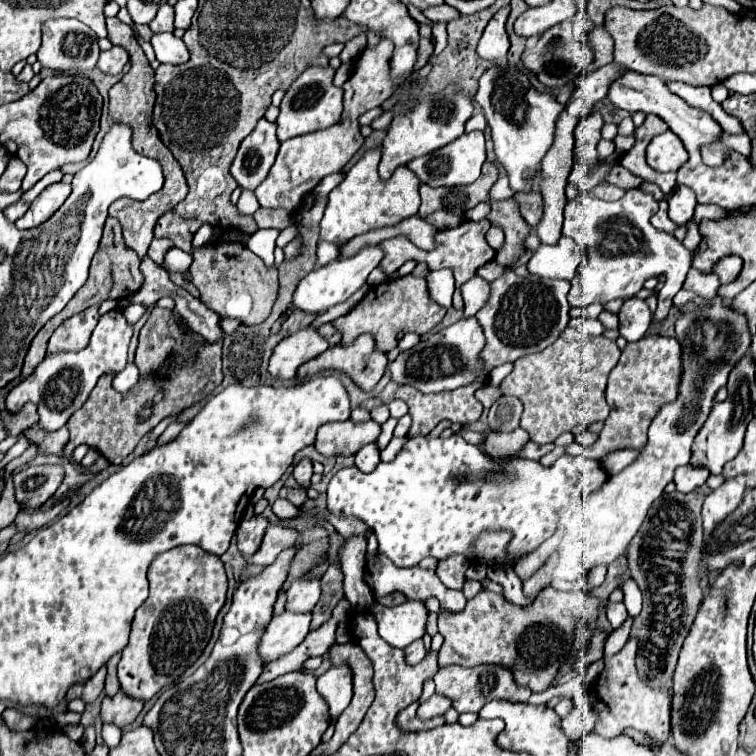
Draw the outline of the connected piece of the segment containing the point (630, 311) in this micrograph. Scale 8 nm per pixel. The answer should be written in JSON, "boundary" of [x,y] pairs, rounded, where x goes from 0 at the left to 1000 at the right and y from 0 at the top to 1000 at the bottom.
{"boundary":[[[831,394],[825,397],[817,421],[820,421],[820,431],[817,431],[820,444],[828,447],[828,452],[844,452],[854,442],[862,426],[862,413],[852,397]]]}

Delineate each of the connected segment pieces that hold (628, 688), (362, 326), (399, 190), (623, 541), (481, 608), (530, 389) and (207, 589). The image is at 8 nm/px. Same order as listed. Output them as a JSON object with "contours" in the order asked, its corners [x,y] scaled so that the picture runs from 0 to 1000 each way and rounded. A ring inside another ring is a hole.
{"contours":[[[[833,841],[831,849],[825,852],[825,857],[812,865],[812,868],[799,868],[799,886],[794,892],[794,918],[786,923],[783,929],[783,939],[791,944],[791,955],[786,960],[786,971],[796,974],[796,976],[815,976],[820,971],[825,971],[825,966],[836,963],[841,968],[854,971],[865,987],[876,987],[884,976],[886,976],[886,910],[876,907],[876,910],[865,910],[860,905],[854,905],[844,889],[841,889],[841,860],[844,860],[844,844]]],[[[545,362],[508,373],[500,378],[492,378],[489,386],[479,394],[479,399],[458,418],[442,423],[442,431],[452,439],[452,455],[463,455],[471,444],[489,439],[497,444],[497,458],[505,466],[516,466],[526,452],[524,452],[524,439],[550,439],[550,442],[563,442],[569,439],[590,415],[590,407],[579,405],[563,381],[563,368],[550,368]]],[[[503,196],[484,198],[481,206],[458,228],[455,238],[437,254],[434,272],[423,294],[423,317],[460,320],[474,310],[505,299],[521,299],[529,291],[542,288],[553,280],[556,272],[553,233],[540,220],[526,220],[513,238],[503,238],[500,214],[503,214]]],[[[902,381],[894,389],[894,397],[899,402],[921,405],[921,410],[902,410],[892,431],[894,450],[902,458],[902,497],[897,524],[892,532],[878,534],[870,542],[857,566],[857,585],[833,616],[828,616],[820,627],[807,630],[802,640],[783,656],[780,632],[778,638],[772,635],[772,640],[765,640],[762,651],[757,648],[757,664],[743,672],[743,676],[755,675],[757,685],[738,722],[741,738],[730,757],[733,765],[759,770],[765,762],[778,759],[786,749],[807,746],[828,730],[833,714],[852,690],[857,672],[868,659],[876,656],[881,640],[889,638],[892,622],[910,614],[913,590],[942,542],[942,529],[947,519],[960,511],[963,495],[992,460],[995,450],[989,437],[989,421],[958,402],[955,394],[947,392],[944,397],[934,399],[918,386]],[[778,656],[780,661],[771,669],[771,659]]],[[[722,778],[706,794],[706,799],[688,804],[669,796],[661,786],[635,780],[619,794],[611,812],[582,812],[579,833],[587,841],[587,854],[579,862],[579,878],[632,881],[661,878],[677,886],[680,899],[688,907],[698,907],[704,915],[717,915],[730,907],[735,889],[743,878],[757,873],[759,865],[759,828],[765,820],[786,823],[796,796],[775,783],[738,783]]],[[[749,434],[733,455],[720,466],[690,471],[680,479],[680,489],[664,503],[664,519],[690,529],[693,545],[688,566],[701,574],[709,587],[733,585],[741,574],[759,563],[778,566],[786,558],[799,558],[807,548],[799,516],[807,489],[820,474],[820,460],[799,444],[770,444],[762,434]]],[[[238,722],[209,733],[196,751],[196,770],[198,770],[198,788],[180,807],[172,849],[161,860],[161,873],[156,878],[156,897],[161,913],[167,913],[167,918],[183,926],[198,926],[217,907],[228,907],[243,892],[243,886],[262,873],[262,868],[275,852],[275,844],[280,841],[286,812],[299,796],[299,775],[302,775],[294,741],[280,738],[280,733],[272,733],[262,722]]]]}

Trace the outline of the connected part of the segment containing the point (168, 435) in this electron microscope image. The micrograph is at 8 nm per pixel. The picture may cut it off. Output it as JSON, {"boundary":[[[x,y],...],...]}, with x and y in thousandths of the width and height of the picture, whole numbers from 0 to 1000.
{"boundary":[[[234,556],[226,560],[209,579],[206,590],[220,587],[230,582],[230,579],[233,579],[233,577],[235,577],[235,574],[241,570],[243,563],[243,560],[235,558]]]}

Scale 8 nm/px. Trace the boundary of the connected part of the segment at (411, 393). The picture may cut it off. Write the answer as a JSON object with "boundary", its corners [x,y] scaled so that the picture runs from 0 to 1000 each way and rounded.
{"boundary":[[[635,497],[630,500],[630,505],[614,511],[614,513],[606,513],[606,516],[598,516],[598,519],[579,519],[579,521],[553,521],[553,516],[548,516],[548,511],[526,511],[526,516],[521,519],[519,526],[529,526],[540,534],[540,548],[545,550],[545,563],[540,569],[540,579],[548,579],[548,577],[563,577],[569,574],[579,558],[585,556],[595,556],[601,561],[622,561],[616,556],[624,556],[630,558],[638,548],[638,534],[627,526],[627,519],[640,508],[640,503],[635,503]]]}

